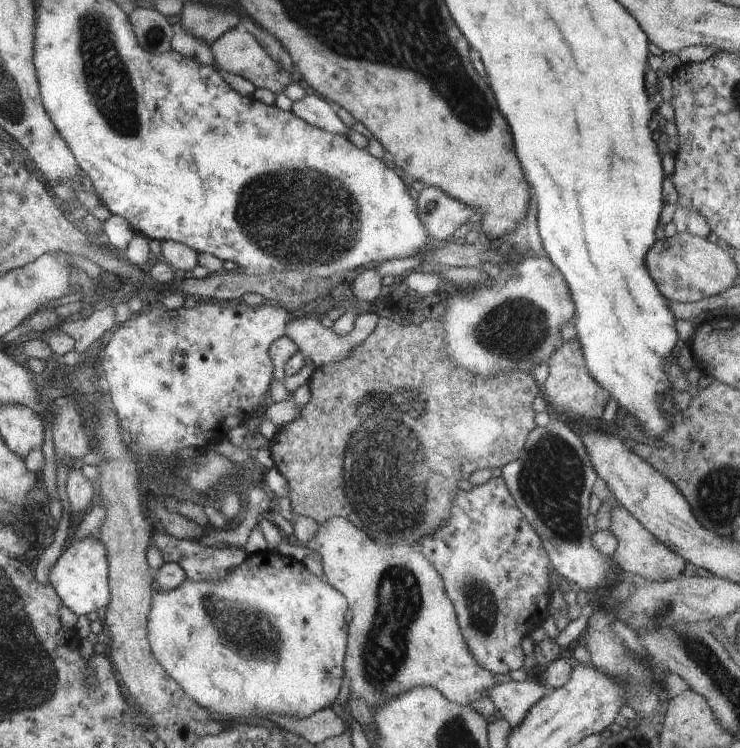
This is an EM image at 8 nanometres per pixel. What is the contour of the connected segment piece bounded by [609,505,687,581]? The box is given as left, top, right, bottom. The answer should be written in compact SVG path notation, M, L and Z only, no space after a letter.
M616 505L611 510L611 525L609 528L617 539L617 549L613 554L613 560L626 572L633 572L651 581L665 580L671 577L674 579L682 575L684 566L687 563L684 558L673 550L664 546L655 535L650 534L639 520L636 520L622 505Z

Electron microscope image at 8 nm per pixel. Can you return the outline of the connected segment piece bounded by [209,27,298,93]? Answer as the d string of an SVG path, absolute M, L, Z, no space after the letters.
M241 27L226 31L209 46L209 49L218 69L241 76L249 80L256 88L266 88L270 92L280 93L298 78L295 71L285 71L273 58L270 58L270 55L258 44L258 41Z

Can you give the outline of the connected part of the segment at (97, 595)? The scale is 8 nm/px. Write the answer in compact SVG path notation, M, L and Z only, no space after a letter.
M86 537L74 541L61 555L52 568L49 581L62 606L67 606L74 614L88 614L88 612L102 612L111 599L109 591L109 562L107 550L97 541L96 537Z

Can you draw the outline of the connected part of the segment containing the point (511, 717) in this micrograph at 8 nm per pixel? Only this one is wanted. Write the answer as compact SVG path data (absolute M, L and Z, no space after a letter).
M526 679L523 682L497 682L488 691L488 698L500 710L502 716L513 729L525 719L528 710L541 698L544 698L552 688L543 682Z

